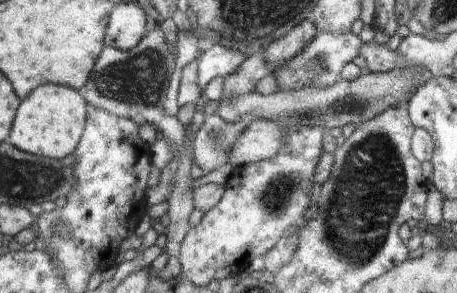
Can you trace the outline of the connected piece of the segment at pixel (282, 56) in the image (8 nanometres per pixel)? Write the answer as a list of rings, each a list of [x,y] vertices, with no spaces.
[[[305,19],[295,25],[284,36],[279,37],[264,50],[267,62],[274,68],[283,66],[295,54],[299,54],[317,35],[318,28],[313,20]]]

